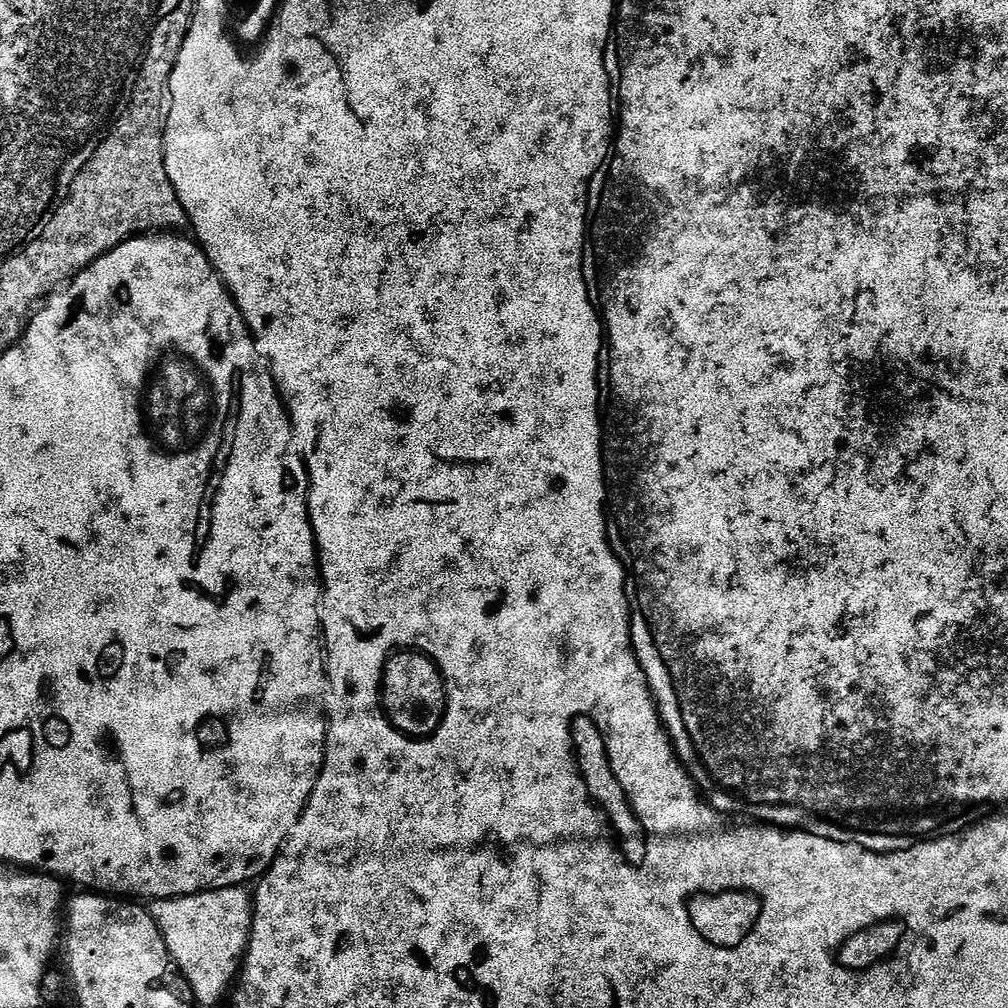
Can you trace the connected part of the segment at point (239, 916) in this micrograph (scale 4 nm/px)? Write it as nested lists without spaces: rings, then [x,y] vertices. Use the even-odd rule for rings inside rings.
[[[244,886],[219,888],[173,900],[151,901],[150,911],[166,942],[171,963],[180,967],[192,991],[193,1001],[196,999],[200,1004],[216,1004],[224,995],[224,999],[229,995],[240,975],[244,954],[248,951],[253,903],[249,889]]]

